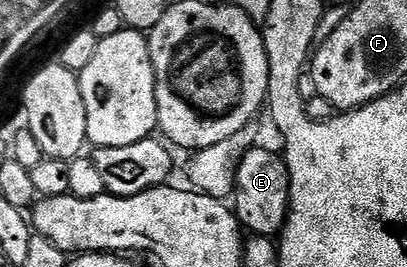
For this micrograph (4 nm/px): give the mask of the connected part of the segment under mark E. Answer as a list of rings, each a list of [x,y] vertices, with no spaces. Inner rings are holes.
[[[255,145],[237,167],[233,194],[234,214],[250,233],[276,236],[285,225],[289,210],[290,181],[284,158],[277,152]]]

